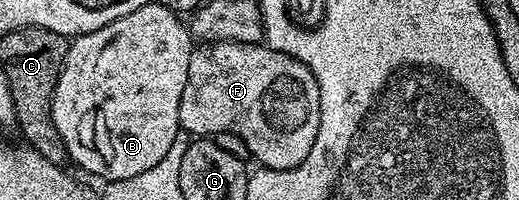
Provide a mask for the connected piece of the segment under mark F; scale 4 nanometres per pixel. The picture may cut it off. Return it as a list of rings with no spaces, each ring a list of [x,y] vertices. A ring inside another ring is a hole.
[[[224,42],[219,44],[207,44],[195,47],[192,58],[188,62],[188,82],[184,82],[184,98],[180,98],[180,128],[181,131],[189,132],[194,138],[213,138],[221,132],[240,134],[244,138],[244,146],[248,146],[251,157],[263,168],[272,170],[288,170],[300,166],[304,158],[308,158],[308,150],[312,150],[312,142],[316,142],[316,134],[320,130],[320,86],[316,86],[316,78],[312,70],[304,62],[292,58],[283,52],[277,52],[260,44],[237,44],[236,42]]]

